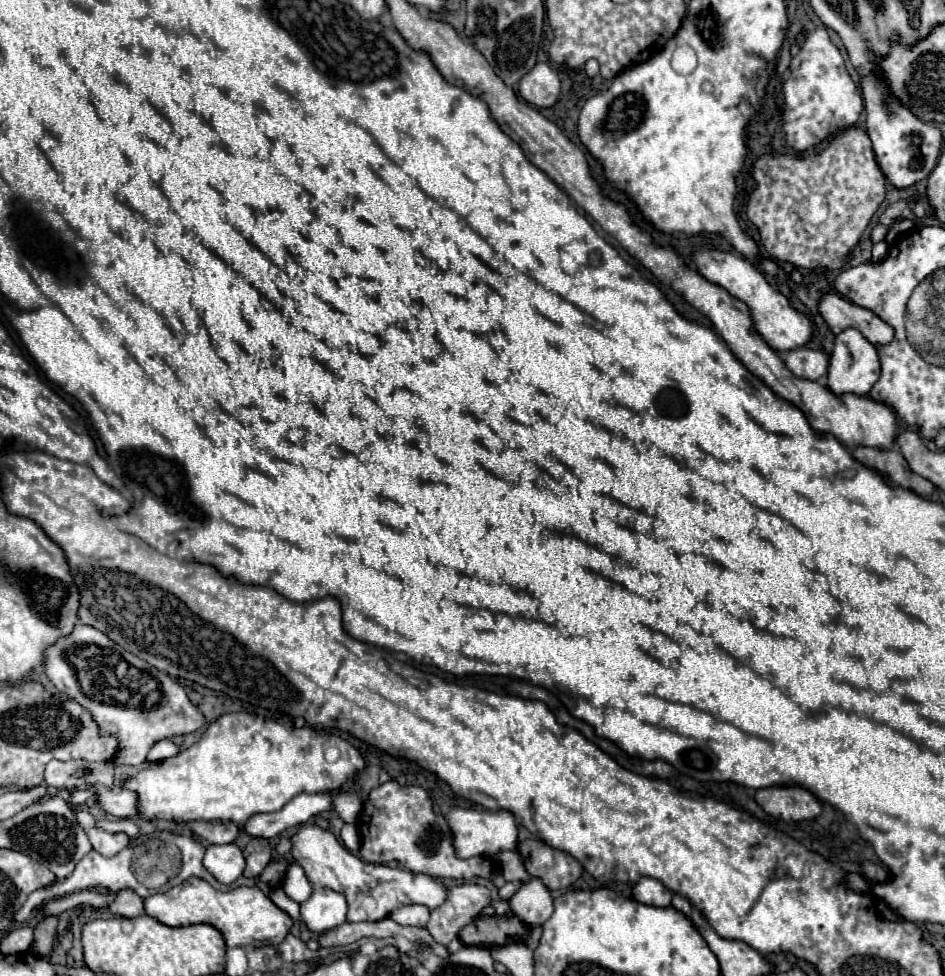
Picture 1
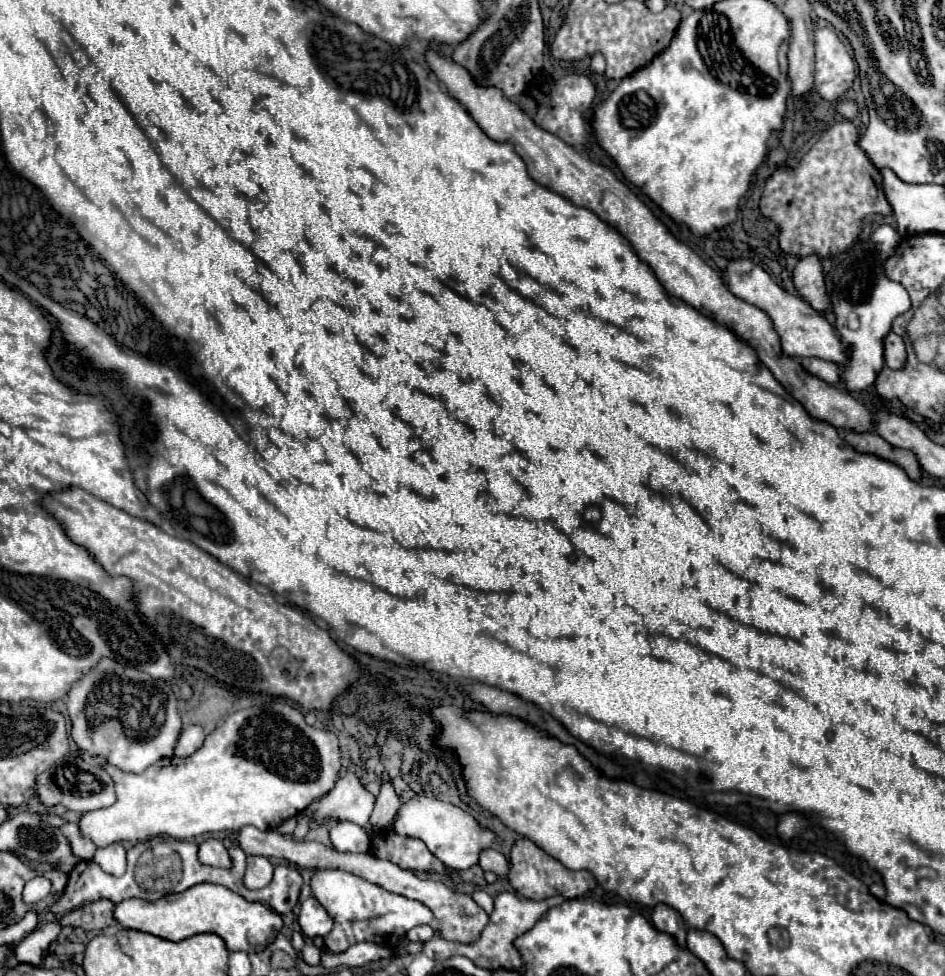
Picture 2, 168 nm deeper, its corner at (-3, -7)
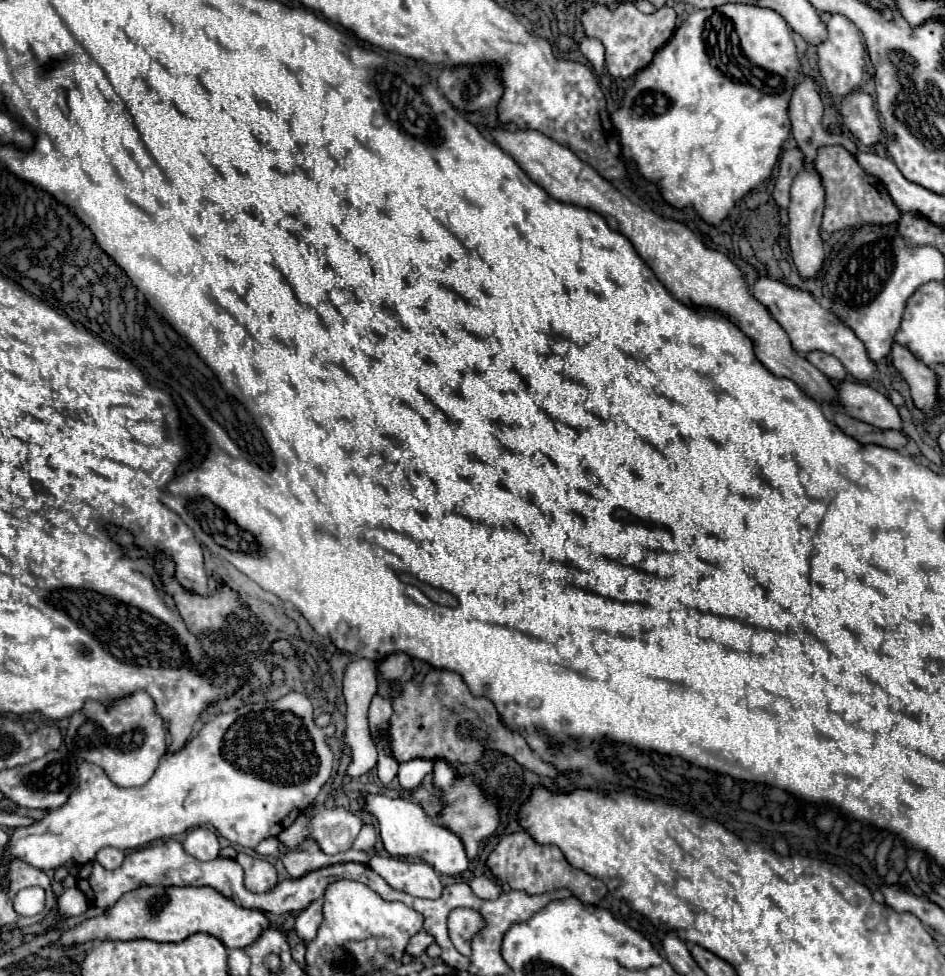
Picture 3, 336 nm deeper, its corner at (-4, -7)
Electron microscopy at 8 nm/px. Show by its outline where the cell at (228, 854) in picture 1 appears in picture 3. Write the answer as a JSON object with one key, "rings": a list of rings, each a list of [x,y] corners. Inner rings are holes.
{"rings":[[[197,827],[187,833],[183,841],[183,849],[199,861],[211,861],[219,855],[219,841],[217,835],[207,827]]]}

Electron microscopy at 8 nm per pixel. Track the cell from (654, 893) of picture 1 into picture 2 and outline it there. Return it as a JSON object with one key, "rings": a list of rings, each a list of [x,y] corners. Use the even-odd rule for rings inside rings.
{"rings":[[[664,903],[656,905],[652,909],[652,923],[656,929],[670,933],[680,947],[686,947],[686,923],[676,909],[672,909]]]}

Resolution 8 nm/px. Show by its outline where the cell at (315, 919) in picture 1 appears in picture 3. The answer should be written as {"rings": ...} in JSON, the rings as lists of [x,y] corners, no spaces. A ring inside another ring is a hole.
{"rings":[[[313,901],[307,909],[303,909],[295,921],[295,933],[299,935],[299,939],[303,943],[313,941],[313,937],[317,935],[317,929],[323,921],[323,901]]]}

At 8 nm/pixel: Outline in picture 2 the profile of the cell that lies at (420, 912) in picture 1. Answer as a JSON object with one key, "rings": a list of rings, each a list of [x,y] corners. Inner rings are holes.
{"rings":[[[430,925],[412,927],[412,929],[406,933],[406,937],[408,937],[410,941],[428,941],[428,939],[432,939],[432,935],[434,935],[434,929],[432,929]]]}

